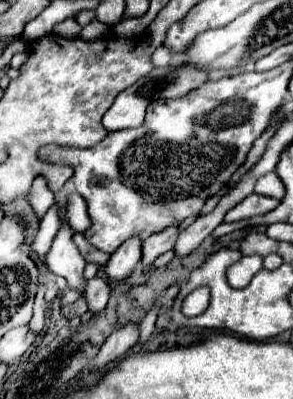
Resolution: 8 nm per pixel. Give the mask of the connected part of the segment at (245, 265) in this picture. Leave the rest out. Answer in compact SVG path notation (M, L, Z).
M242 256L238 262L234 262L228 272L226 272L226 280L232 288L244 288L250 284L250 280L254 278L254 274L262 270L262 258L260 256Z

